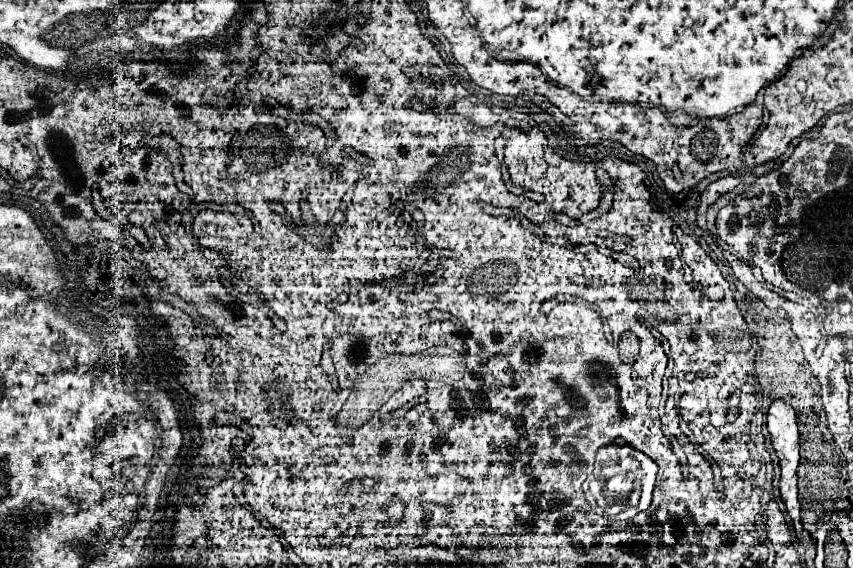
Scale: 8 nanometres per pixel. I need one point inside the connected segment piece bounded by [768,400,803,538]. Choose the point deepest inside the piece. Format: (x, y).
(782, 424)

